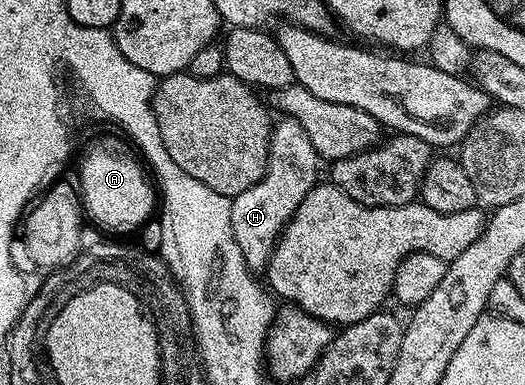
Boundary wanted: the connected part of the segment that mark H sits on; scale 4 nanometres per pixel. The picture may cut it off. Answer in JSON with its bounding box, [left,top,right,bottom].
[231,116,319,271]

